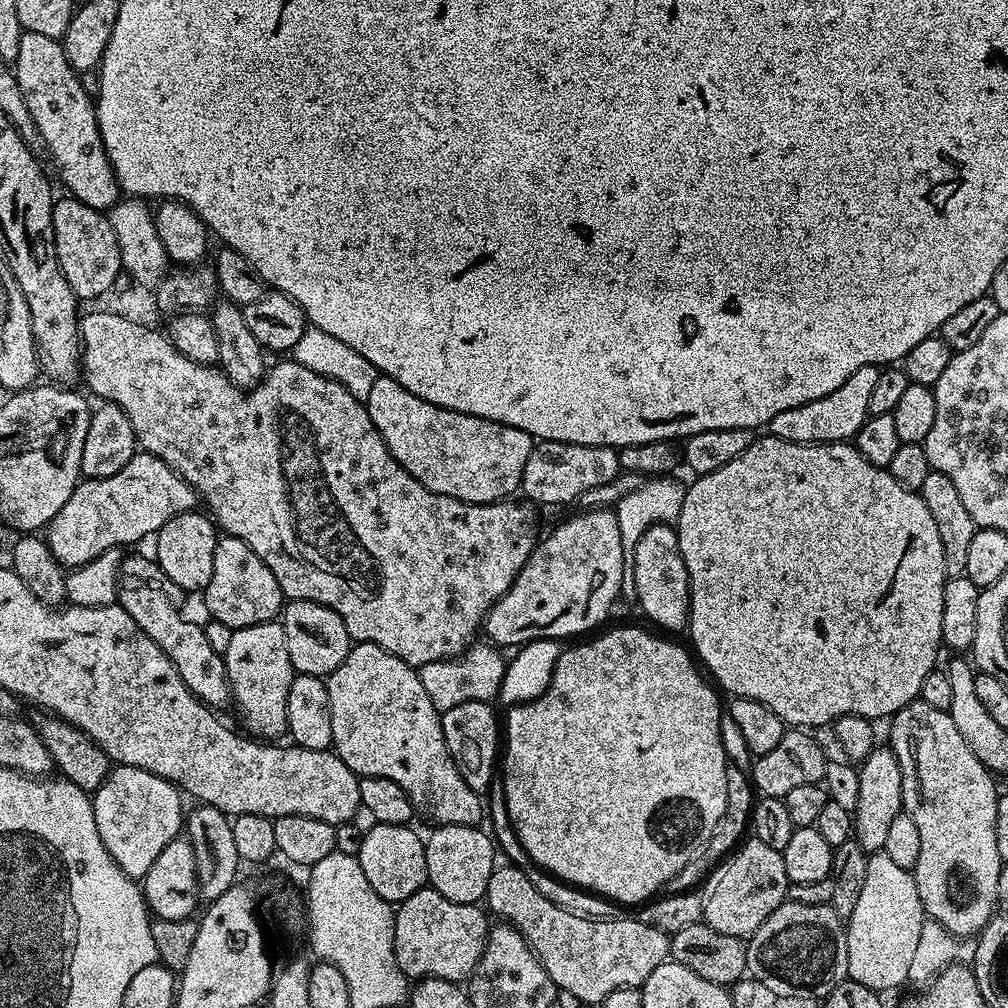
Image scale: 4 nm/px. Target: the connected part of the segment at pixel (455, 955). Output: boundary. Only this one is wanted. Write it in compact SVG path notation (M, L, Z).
M425 886L410 894L410 898L399 901L395 914L394 954L405 976L433 976L453 982L464 982L471 977L484 953L490 931L489 917L480 904L450 902L438 890Z

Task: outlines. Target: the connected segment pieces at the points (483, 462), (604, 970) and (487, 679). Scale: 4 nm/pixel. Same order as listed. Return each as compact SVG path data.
M383 374L377 375L366 407L370 422L374 422L378 434L382 434L390 454L413 478L422 482L426 490L471 504L494 504L497 500L509 499L513 495L512 491L520 488L522 470L526 470L526 458L530 458L534 443L530 434L497 420L434 406L418 398L418 394L410 394L406 386Z
M511 862L501 863L492 869L490 882L486 886L486 908L493 917L496 915L496 918L511 924L523 934L528 945L535 950L536 956L542 962L546 974L550 974L561 993L568 995L569 992L574 999L581 1000L584 1004L598 1006L602 998L606 998L606 994L611 994L613 990L639 988L646 982L646 978L650 978L650 973L658 970L658 966L670 956L669 933L654 930L654 926L646 926L639 918L591 920L568 914L550 898L538 892L523 867Z
M473 643L466 651L458 656L451 656L448 660L426 662L418 670L420 681L426 690L430 702L434 702L437 712L444 713L461 702L492 702L500 695L506 667L506 656L499 647L491 643Z

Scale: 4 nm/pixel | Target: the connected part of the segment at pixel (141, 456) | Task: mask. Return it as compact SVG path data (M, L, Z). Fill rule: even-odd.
M140 450L110 478L81 479L66 504L49 521L46 539L54 558L65 569L80 568L106 554L106 550L123 549L124 544L155 537L170 518L193 511L197 504L195 490L177 472L154 454Z

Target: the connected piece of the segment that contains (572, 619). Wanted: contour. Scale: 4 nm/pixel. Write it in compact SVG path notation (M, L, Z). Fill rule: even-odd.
M612 508L580 510L577 516L558 525L548 537L537 543L526 566L516 575L515 582L502 594L502 598L488 611L482 632L493 645L516 644L523 646L534 640L563 641L563 636L580 638L591 628L599 629L612 603L620 596L622 578L626 575L626 550L622 546L622 533L618 530L618 518Z

